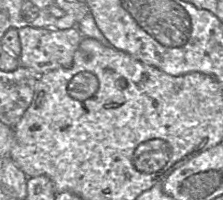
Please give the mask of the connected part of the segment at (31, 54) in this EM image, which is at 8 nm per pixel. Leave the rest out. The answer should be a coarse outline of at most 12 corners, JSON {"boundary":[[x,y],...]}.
{"boundary":[[76,27],[18,29],[20,66],[38,76],[70,67]]}

